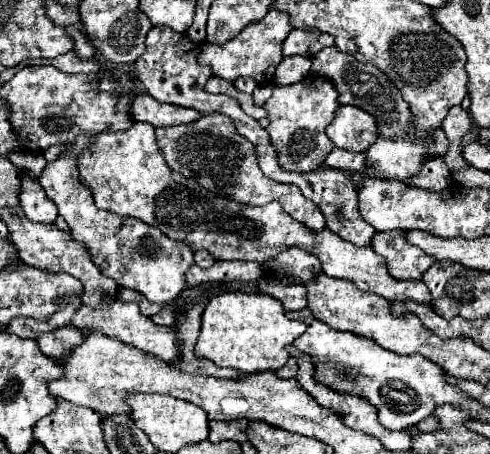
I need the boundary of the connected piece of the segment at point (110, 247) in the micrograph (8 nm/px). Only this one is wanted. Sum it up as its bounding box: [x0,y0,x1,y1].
[39,136,195,304]

